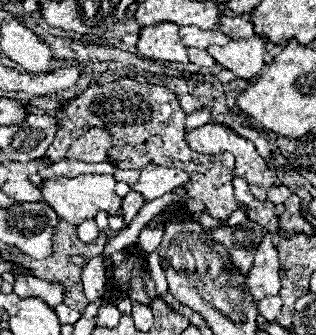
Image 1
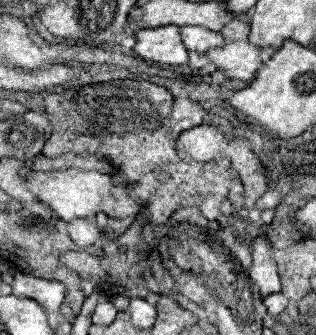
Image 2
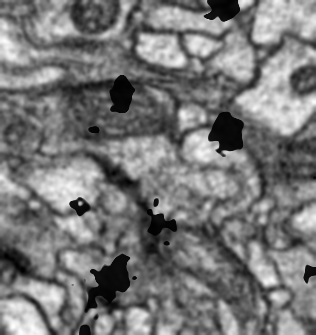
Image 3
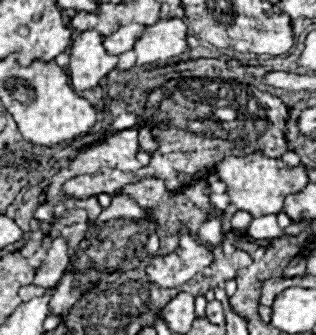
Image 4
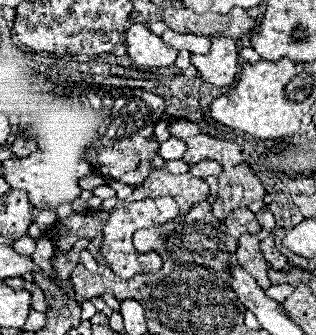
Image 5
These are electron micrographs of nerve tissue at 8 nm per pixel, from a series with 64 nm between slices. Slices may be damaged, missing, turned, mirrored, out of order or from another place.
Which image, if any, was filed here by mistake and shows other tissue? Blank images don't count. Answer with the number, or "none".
none

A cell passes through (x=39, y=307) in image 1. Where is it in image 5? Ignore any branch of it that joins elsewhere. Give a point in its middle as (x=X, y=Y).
(x=8, y=308)

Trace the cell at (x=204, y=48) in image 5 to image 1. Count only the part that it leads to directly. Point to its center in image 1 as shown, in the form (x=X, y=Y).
(x=192, y=37)

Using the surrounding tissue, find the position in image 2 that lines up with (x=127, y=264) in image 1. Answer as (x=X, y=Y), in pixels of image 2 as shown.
(x=125, y=262)

